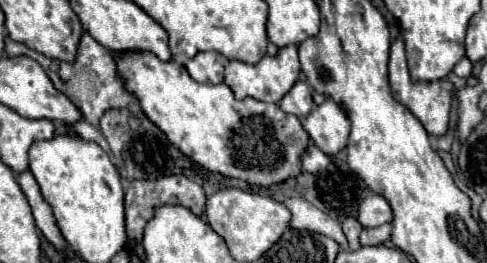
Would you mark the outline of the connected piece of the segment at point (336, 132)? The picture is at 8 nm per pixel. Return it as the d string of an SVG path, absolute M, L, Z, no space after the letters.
M327 97L321 105L315 105L313 111L301 119L301 123L313 143L327 155L339 153L349 141L351 121L331 97Z

